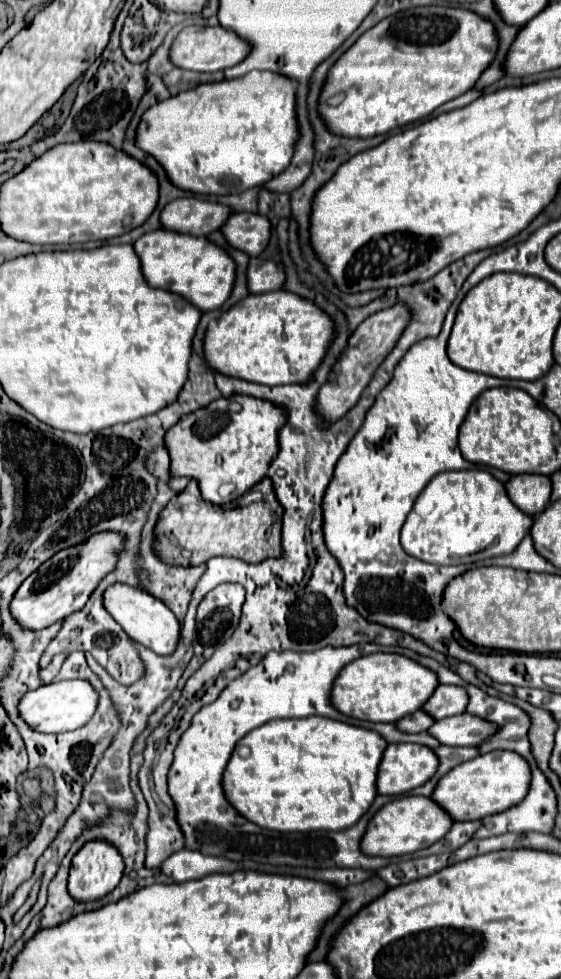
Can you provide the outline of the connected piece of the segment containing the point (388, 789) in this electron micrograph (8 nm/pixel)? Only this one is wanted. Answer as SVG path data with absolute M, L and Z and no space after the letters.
M389 744L377 774L377 792L387 796L407 794L423 786L439 768L437 754L421 744Z

